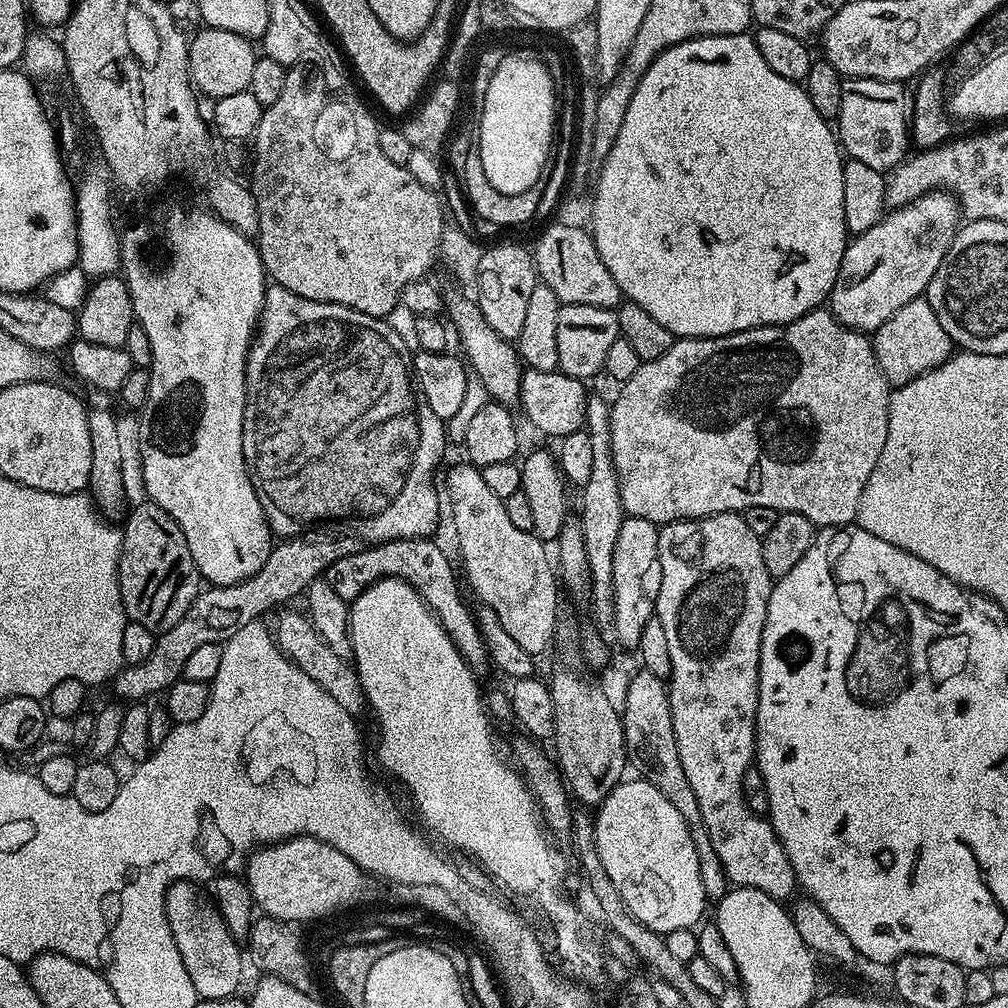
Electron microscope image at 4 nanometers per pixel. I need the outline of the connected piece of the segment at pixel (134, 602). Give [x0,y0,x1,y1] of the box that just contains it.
[120,503,202,634]

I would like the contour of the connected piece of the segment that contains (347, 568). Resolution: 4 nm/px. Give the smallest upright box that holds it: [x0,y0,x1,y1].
[322,536,490,674]

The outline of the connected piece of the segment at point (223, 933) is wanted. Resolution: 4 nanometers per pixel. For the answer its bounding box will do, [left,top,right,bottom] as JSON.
[164,880,244,1000]

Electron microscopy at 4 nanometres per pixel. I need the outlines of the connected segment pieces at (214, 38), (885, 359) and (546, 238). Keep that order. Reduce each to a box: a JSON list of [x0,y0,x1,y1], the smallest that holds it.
[[188,27,258,102],[872,298,954,386],[534,222,622,309]]

